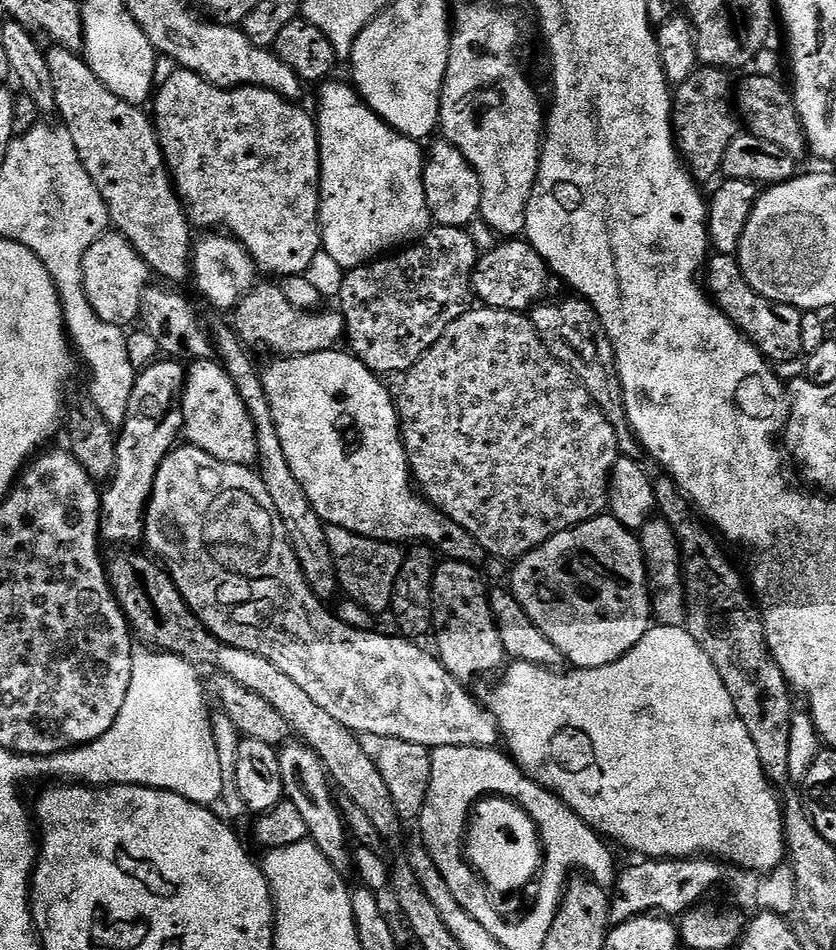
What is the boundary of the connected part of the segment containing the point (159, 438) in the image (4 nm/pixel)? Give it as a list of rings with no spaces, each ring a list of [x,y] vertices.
[[[136,404],[136,412],[132,412],[132,420],[125,419],[124,425],[128,428],[128,436],[124,438],[124,444],[117,440],[116,449],[120,452],[120,471],[114,474],[111,481],[112,489],[105,491],[102,496],[102,532],[112,540],[117,540],[120,544],[128,544],[131,540],[139,541],[144,534],[144,514],[148,507],[148,499],[152,496],[152,486],[158,466],[165,456],[173,451],[173,447],[168,444],[168,436],[172,436],[172,428],[168,428],[168,420],[164,420],[164,412],[156,408],[156,416],[148,416],[140,404]]]

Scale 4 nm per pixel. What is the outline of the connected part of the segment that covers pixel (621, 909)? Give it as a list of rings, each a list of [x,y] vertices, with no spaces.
[[[689,858],[687,860],[645,859],[636,862],[633,868],[619,873],[611,897],[611,919],[616,922],[633,920],[636,916],[660,913],[668,918],[676,918],[697,907],[708,891],[716,888],[719,872],[716,858]]]

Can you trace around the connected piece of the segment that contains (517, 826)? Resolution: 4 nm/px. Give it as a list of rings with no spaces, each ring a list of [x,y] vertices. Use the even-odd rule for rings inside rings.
[[[482,798],[471,809],[466,831],[464,851],[466,860],[491,891],[514,892],[533,883],[542,864],[542,845],[534,844],[538,829],[528,813],[507,798]]]

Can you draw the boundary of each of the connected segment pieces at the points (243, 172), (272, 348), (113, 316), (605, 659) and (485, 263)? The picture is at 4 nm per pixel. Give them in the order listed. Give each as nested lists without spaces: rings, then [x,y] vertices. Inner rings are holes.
[[[176,70],[176,80],[172,84],[159,85],[154,100],[160,104],[160,121],[154,128],[164,128],[164,141],[160,143],[161,150],[168,148],[166,156],[172,156],[172,164],[176,164],[176,173],[171,176],[172,183],[180,180],[180,187],[175,189],[176,195],[184,192],[188,196],[188,204],[192,204],[190,214],[226,214],[230,220],[229,231],[237,243],[243,245],[249,253],[255,267],[261,273],[269,272],[272,276],[287,278],[307,273],[311,260],[316,252],[321,251],[318,213],[320,211],[320,146],[317,137],[317,121],[313,113],[304,108],[295,108],[291,99],[285,98],[279,91],[268,86],[245,86],[242,88],[215,88],[196,72]]]
[[[260,286],[243,295],[231,313],[231,327],[247,347],[249,344],[260,352],[269,352],[272,358],[287,358],[330,352],[341,343],[345,330],[344,321],[339,315],[319,316],[319,311],[299,308],[290,302],[283,287]]]
[[[105,234],[94,242],[81,266],[86,298],[103,322],[128,326],[139,317],[139,298],[149,283],[150,269],[132,245],[119,234]]]
[[[601,514],[596,518],[600,524],[587,520],[588,528],[583,528],[579,524],[577,527],[580,532],[574,531],[573,528],[565,531],[568,536],[560,532],[558,533],[560,540],[552,537],[544,544],[539,544],[532,552],[520,557],[515,561],[513,568],[516,569],[512,572],[512,586],[510,586],[510,593],[518,601],[522,610],[527,615],[532,612],[531,616],[536,616],[534,626],[550,642],[556,640],[554,646],[560,644],[558,650],[564,648],[562,655],[568,652],[568,655],[564,657],[565,661],[569,656],[572,656],[572,659],[568,661],[569,665],[580,660],[576,666],[577,669],[601,668],[625,656],[646,635],[654,616],[650,584],[646,579],[646,561],[637,537],[619,521],[608,524],[608,514]],[[568,556],[592,556],[592,560],[568,560]],[[608,584],[612,584],[612,588],[636,588],[636,592],[640,592],[640,600],[636,600],[636,616],[628,612],[628,600],[624,600],[624,608],[620,608],[620,604],[616,604],[612,596],[608,596],[608,600],[600,600],[600,592],[604,592]]]
[[[512,238],[502,243],[481,255],[471,278],[471,287],[475,297],[478,296],[485,307],[522,314],[543,299],[542,294],[551,290],[554,278],[548,264],[528,241]]]

